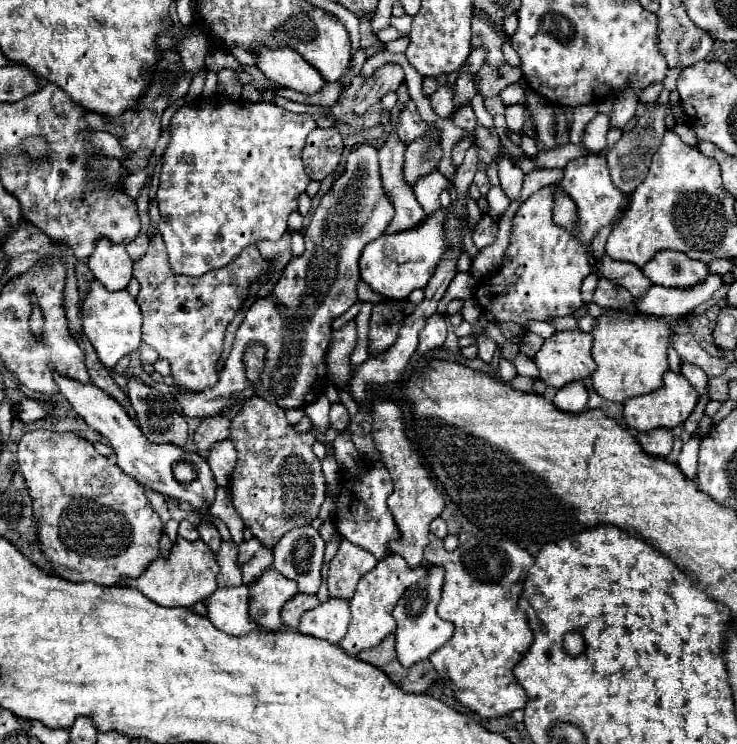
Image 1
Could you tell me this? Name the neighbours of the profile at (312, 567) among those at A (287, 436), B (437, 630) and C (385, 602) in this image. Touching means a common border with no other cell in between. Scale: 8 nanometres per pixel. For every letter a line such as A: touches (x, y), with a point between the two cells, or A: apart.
A: touches (288, 532)
B: apart
C: apart

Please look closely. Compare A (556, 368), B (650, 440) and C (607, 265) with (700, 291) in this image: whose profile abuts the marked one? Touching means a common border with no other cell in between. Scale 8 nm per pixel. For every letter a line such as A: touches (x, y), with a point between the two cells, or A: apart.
A: apart
B: apart
C: touches (643, 291)

